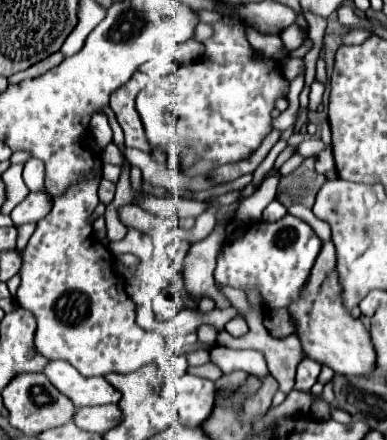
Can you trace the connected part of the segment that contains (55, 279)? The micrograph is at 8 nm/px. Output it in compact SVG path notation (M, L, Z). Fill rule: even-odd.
M84 181L70 187L62 197L54 199L52 211L38 221L34 235L22 249L20 287L16 301L22 309L36 317L36 351L48 359L66 359L84 377L106 373L130 373L152 361L152 351L158 349L156 333L136 325L136 305L126 293L124 279L114 275L114 257L108 247L96 247L92 239L90 215L98 205L98 181Z

